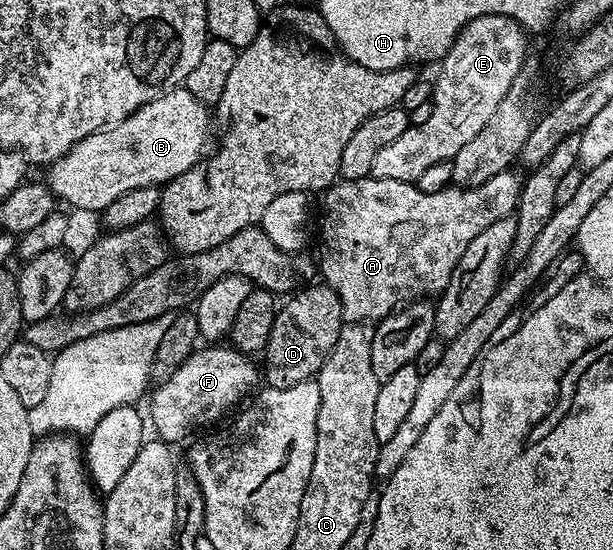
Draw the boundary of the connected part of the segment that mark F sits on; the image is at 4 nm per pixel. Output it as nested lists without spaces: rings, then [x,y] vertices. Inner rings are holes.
[[[222,346],[199,347],[173,374],[157,385],[158,389],[150,400],[150,416],[148,412],[148,424],[158,431],[155,432],[157,439],[175,442],[184,439],[189,432],[197,433],[207,426],[217,425],[221,421],[218,419],[233,404],[241,405],[251,395],[250,387],[260,376],[259,369],[257,372],[250,361],[253,359],[232,346],[218,347]]]

